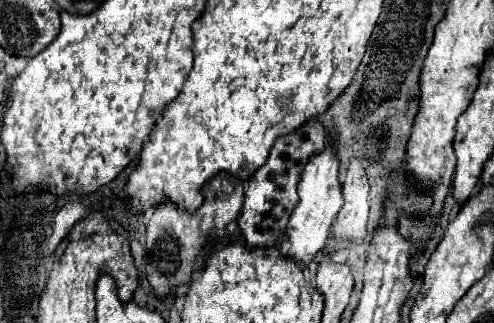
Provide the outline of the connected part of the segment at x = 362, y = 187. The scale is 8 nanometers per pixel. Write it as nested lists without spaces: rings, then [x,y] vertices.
[[[354,158],[350,160],[342,190],[344,190],[344,206],[340,208],[332,224],[332,234],[338,240],[360,242],[366,238],[366,222],[370,210],[368,204],[370,182],[366,176],[366,168],[360,160]]]

